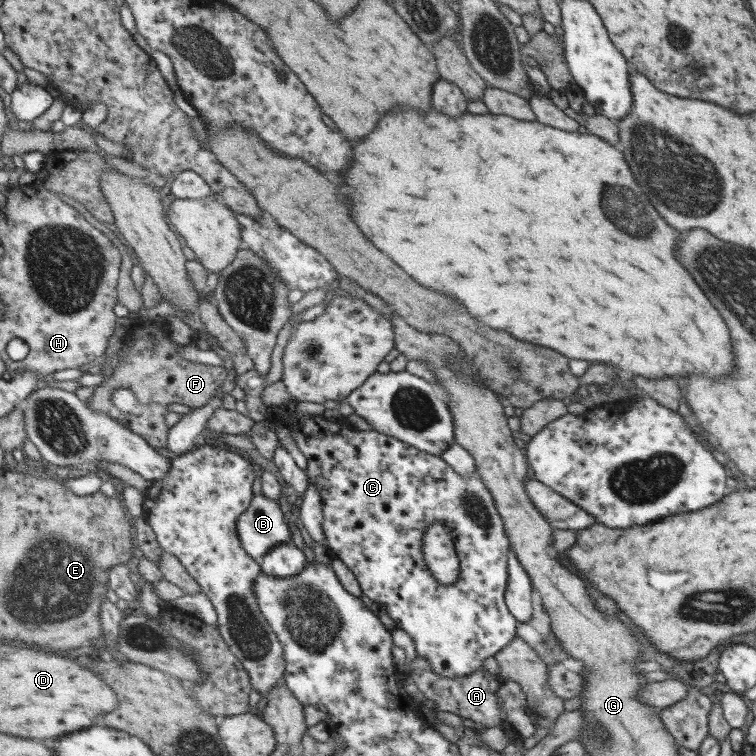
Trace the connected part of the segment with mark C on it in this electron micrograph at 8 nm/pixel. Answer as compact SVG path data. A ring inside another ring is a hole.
M294 409L291 411L276 412L274 417L270 418L274 427L278 425L286 425L289 430L289 434L297 448L304 454L309 462L309 468L307 468L308 477L311 484L313 484L319 492L323 500L323 531L325 531L325 540L328 548L336 558L339 558L355 576L362 592L373 601L379 603L384 608L390 617L397 624L395 628L401 629L409 635L414 641L414 647L418 656L423 656L431 668L439 674L439 676L445 676L445 678L461 678L461 676L472 676L473 672L477 672L479 668L483 668L485 660L499 654L503 648L509 646L509 643L518 636L518 620L516 616L513 616L509 606L506 602L506 591L508 590L509 580L509 552L512 545L510 544L509 536L505 532L505 520L503 516L499 514L497 510L497 504L493 496L489 493L489 490L485 487L483 478L479 472L471 474L467 480L457 474L457 470L447 464L447 461L442 457L435 456L435 454L429 454L423 452L411 444L405 443L403 440L397 440L393 436L385 436L374 430L361 432L361 430L354 429L352 427L341 426L336 428L333 423L325 419L323 416L301 416L299 412ZM435 521L445 521L449 528L453 529L453 541L455 541L455 548L457 549L457 555L461 559L461 574L459 580L451 586L445 586L445 584L439 584L437 578L433 578L431 574L431 568L427 566L425 562L425 554L423 554L423 535L425 535L425 529L435 523Z

